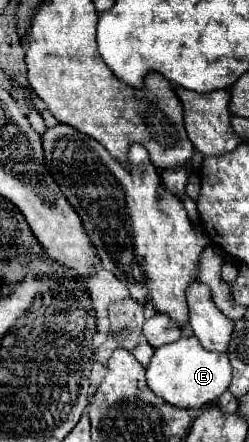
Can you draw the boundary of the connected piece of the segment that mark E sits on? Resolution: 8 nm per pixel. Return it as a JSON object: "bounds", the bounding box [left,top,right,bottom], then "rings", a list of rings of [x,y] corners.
{"bounds":[146,336,232,408],"rings":[[[196,336],[180,338],[172,344],[156,348],[150,364],[146,366],[146,380],[150,390],[178,408],[202,408],[218,400],[220,394],[230,386],[230,378],[232,368],[228,356],[202,348]]]}

